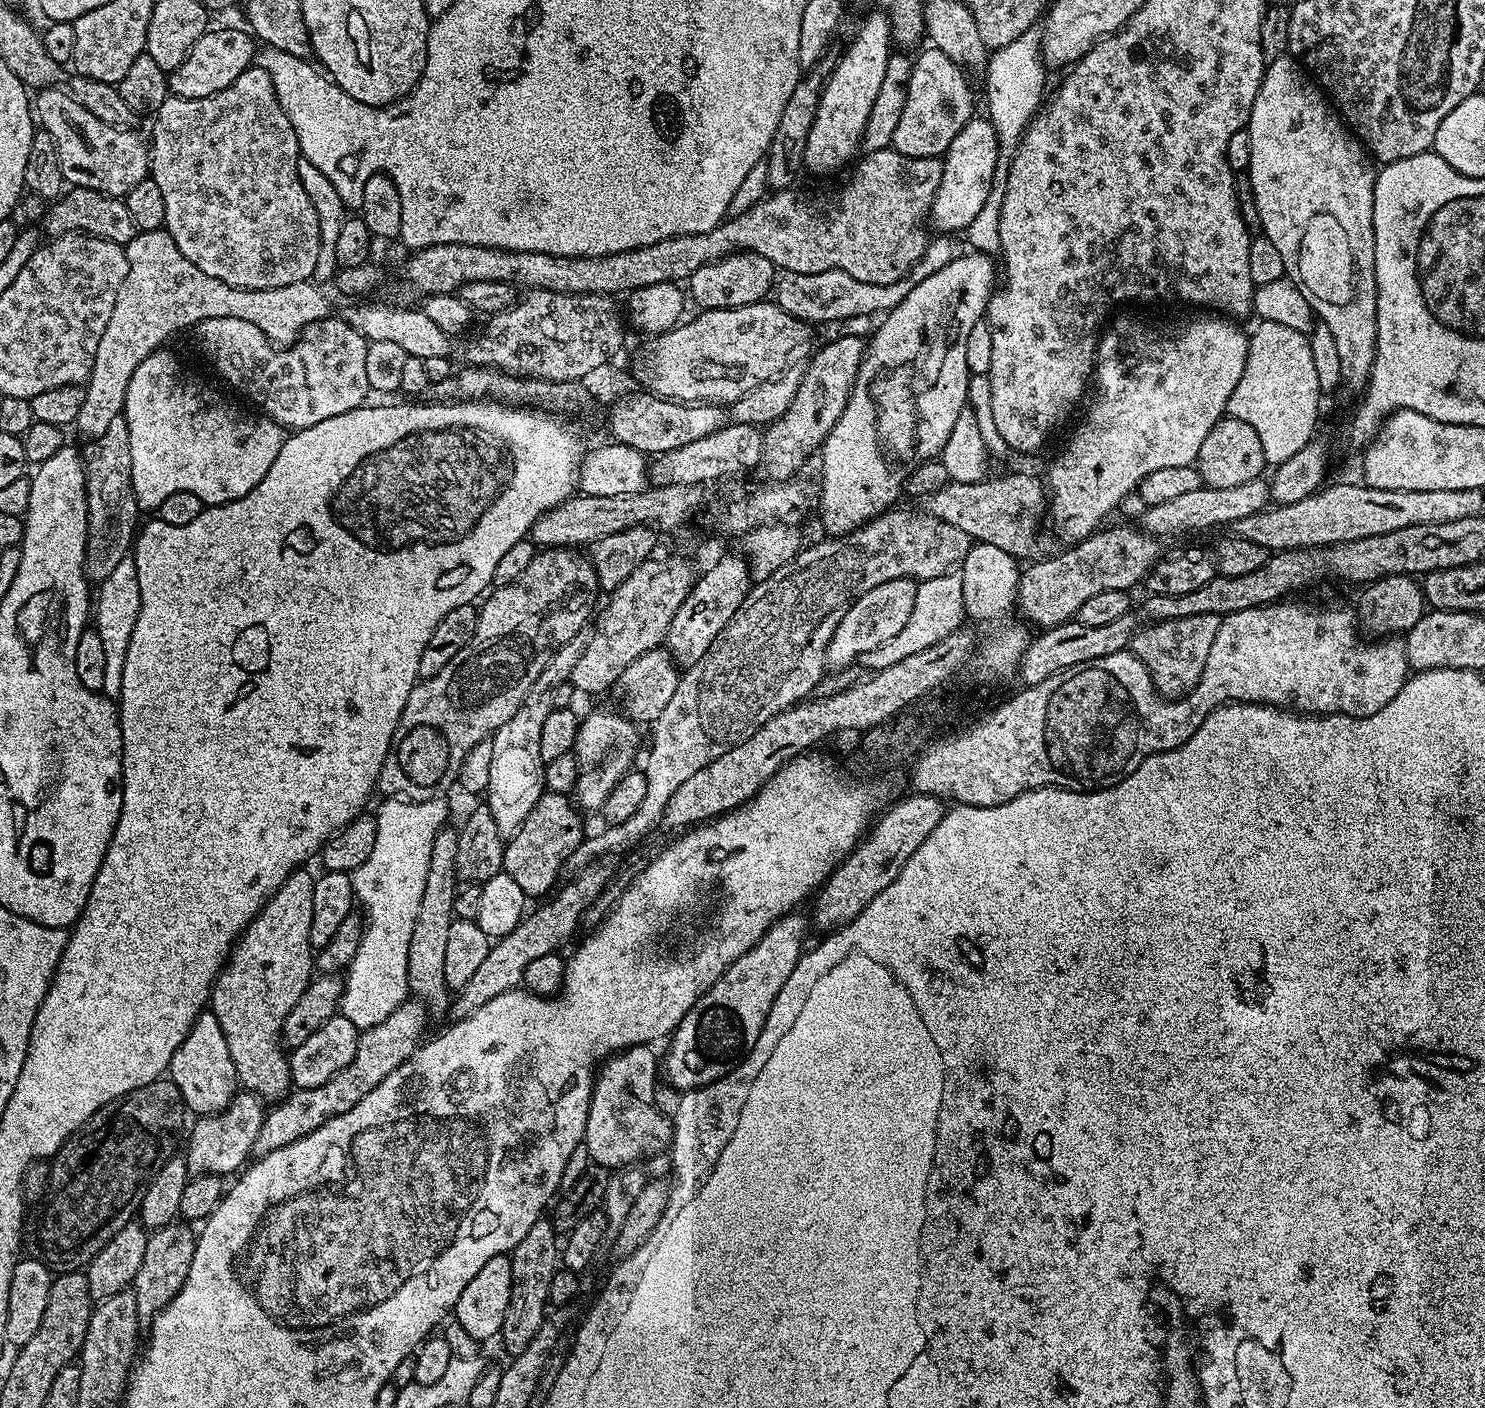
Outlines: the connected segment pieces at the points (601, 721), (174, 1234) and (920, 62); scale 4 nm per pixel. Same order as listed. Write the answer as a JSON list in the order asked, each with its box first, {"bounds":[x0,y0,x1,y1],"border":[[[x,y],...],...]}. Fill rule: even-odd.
[{"bounds":[574,712,640,813],"border":[[[592,712],[580,721],[574,755],[576,757],[576,785],[574,803],[581,813],[599,813],[610,790],[627,772],[633,771],[636,751],[640,748],[640,732],[637,721],[616,712]]]},{"bounds":[134,1222,197,1322],"border":[[[188,1222],[163,1224],[149,1235],[146,1242],[146,1255],[138,1269],[134,1281],[134,1291],[138,1302],[138,1314],[141,1321],[150,1322],[182,1290],[186,1274],[190,1272],[190,1262],[194,1258],[197,1233],[192,1232],[193,1225]]]},{"bounds":[891,46,973,158],"border":[[[931,46],[912,62],[912,73],[906,90],[906,106],[894,130],[891,148],[906,158],[943,157],[950,142],[958,138],[958,130],[973,119],[972,88],[968,85],[965,69],[959,68],[942,50]]]}]

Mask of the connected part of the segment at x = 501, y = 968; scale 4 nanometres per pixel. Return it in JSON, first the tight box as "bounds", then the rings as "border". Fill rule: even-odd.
{"bounds":[450,866,608,1018],"border":[[[589,866],[575,878],[569,879],[572,881],[564,889],[561,887],[555,895],[545,899],[541,903],[545,903],[541,908],[534,912],[529,911],[519,926],[510,930],[510,934],[499,937],[491,945],[489,953],[483,959],[482,966],[455,993],[450,1004],[450,1012],[453,1017],[459,1018],[474,1014],[474,1010],[478,1010],[478,1006],[490,1002],[490,998],[498,998],[498,994],[506,994],[513,988],[521,987],[525,983],[524,975],[530,962],[562,949],[560,947],[575,934],[576,927],[579,926],[580,919],[584,916],[584,911],[587,908],[591,909],[607,889],[604,887],[608,884],[608,872],[604,868],[596,867],[600,866]]]}

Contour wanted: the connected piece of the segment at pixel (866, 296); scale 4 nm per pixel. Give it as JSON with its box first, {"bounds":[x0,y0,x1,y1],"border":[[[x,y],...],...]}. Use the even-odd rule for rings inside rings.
{"bounds":[774,234,968,324],"border":[[[940,234],[933,237],[924,252],[924,257],[920,259],[898,282],[894,283],[868,283],[861,282],[856,278],[846,274],[845,271],[823,271],[822,274],[794,274],[793,271],[783,271],[778,277],[774,286],[774,298],[780,308],[790,313],[792,317],[796,317],[807,324],[814,322],[836,322],[838,320],[846,320],[848,318],[858,318],[860,316],[870,316],[872,314],[886,314],[892,310],[894,306],[905,300],[907,294],[910,294],[914,287],[918,286],[923,279],[928,278],[942,267],[948,266],[950,262],[965,255],[968,251],[967,245],[964,245],[962,239],[956,234]]]}

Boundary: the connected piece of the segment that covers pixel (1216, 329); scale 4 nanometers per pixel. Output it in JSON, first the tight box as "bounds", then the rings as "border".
{"bounds":[1046,314,1249,546],"border":[[[1196,314],[1193,320],[1180,324],[1177,328],[1163,328],[1157,326],[1154,329],[1132,328],[1132,324],[1120,324],[1120,328],[1109,327],[1099,337],[1096,346],[1096,362],[1094,365],[1094,388],[1096,393],[1087,401],[1088,413],[1084,421],[1073,430],[1064,444],[1064,449],[1052,460],[1048,468],[1048,480],[1046,476],[1046,516],[1052,519],[1052,532],[1061,540],[1061,545],[1071,546],[1085,540],[1105,523],[1104,519],[1127,498],[1139,489],[1140,481],[1146,478],[1146,474],[1154,474],[1154,470],[1162,470],[1165,466],[1195,465],[1198,458],[1198,450],[1202,450],[1202,442],[1206,442],[1206,434],[1228,411],[1228,399],[1234,394],[1234,386],[1238,386],[1238,378],[1242,378],[1242,370],[1246,370],[1246,354],[1248,353],[1249,333],[1239,328],[1239,323],[1233,322],[1223,314]]]}

